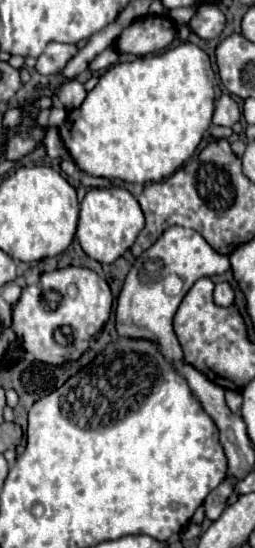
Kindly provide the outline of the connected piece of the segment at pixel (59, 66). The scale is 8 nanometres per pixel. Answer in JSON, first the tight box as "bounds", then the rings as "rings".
{"bounds":[36,43,76,75],"rings":[[[50,43],[46,51],[38,57],[36,71],[42,75],[54,75],[64,69],[64,65],[76,55],[76,45],[66,45],[66,43]]]}

